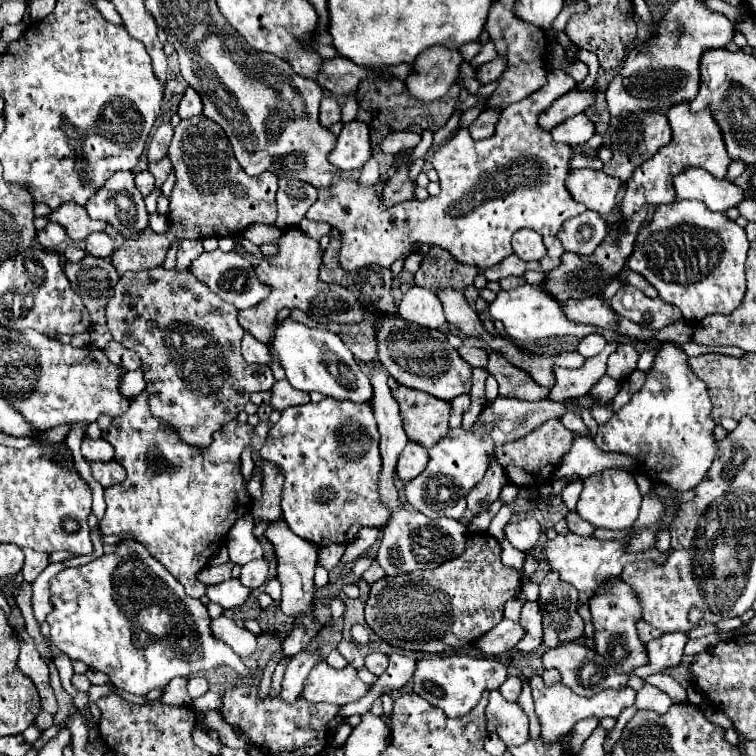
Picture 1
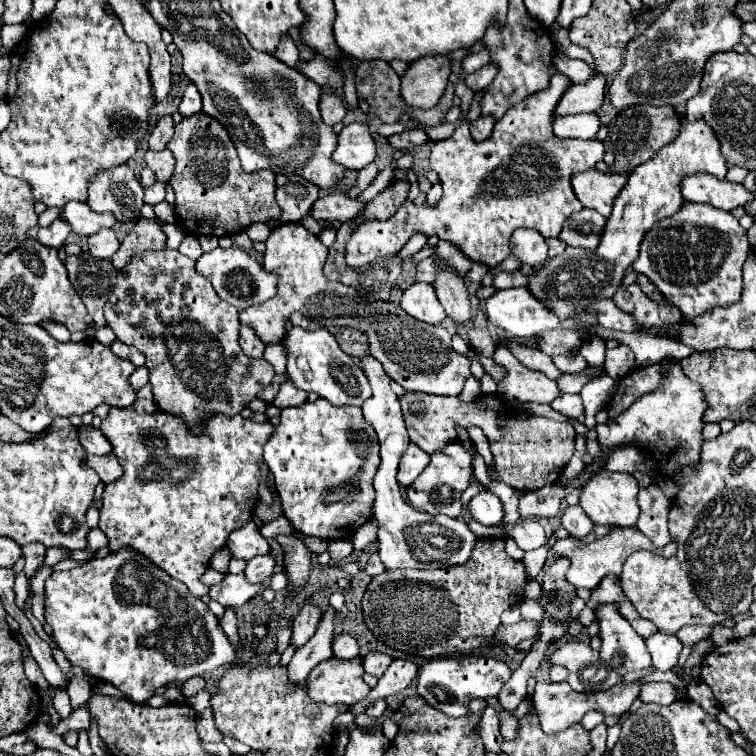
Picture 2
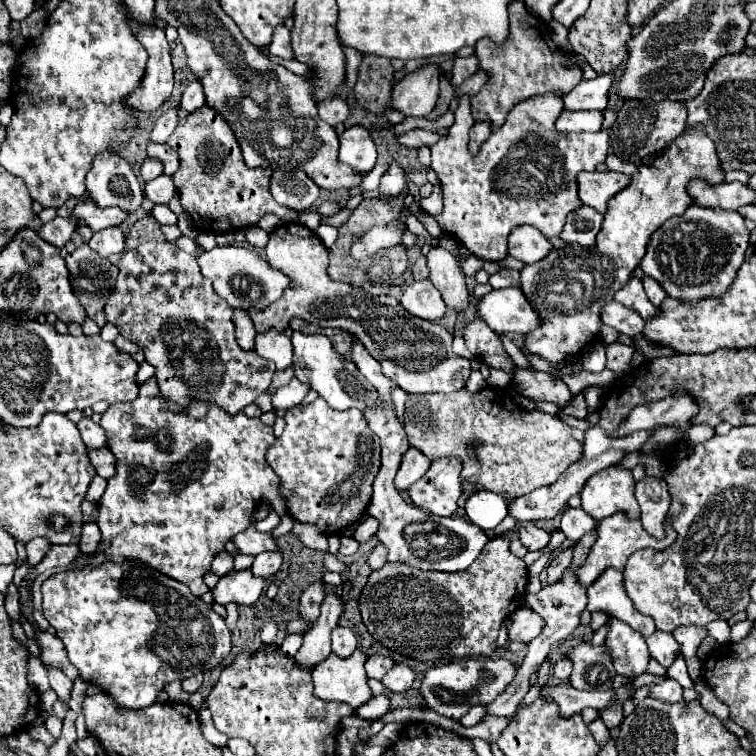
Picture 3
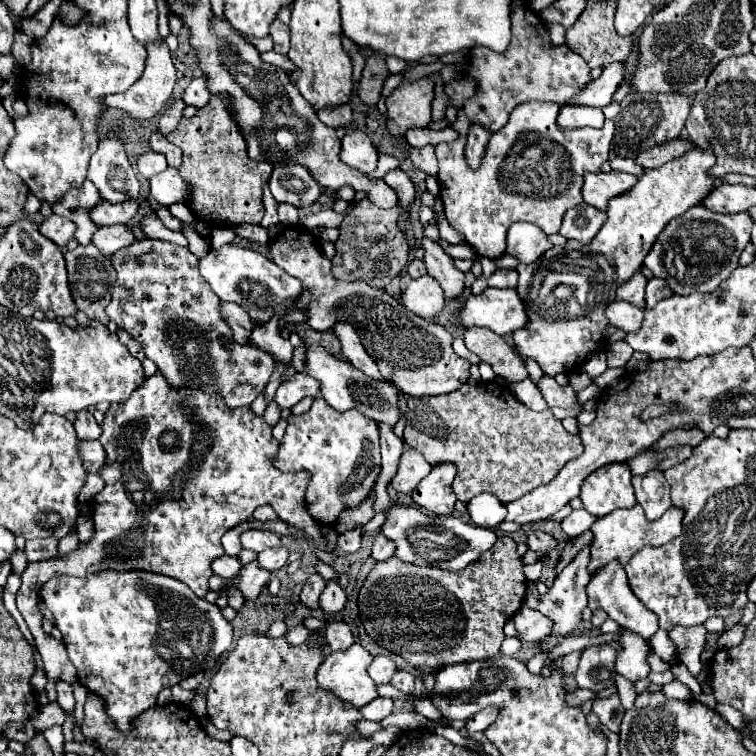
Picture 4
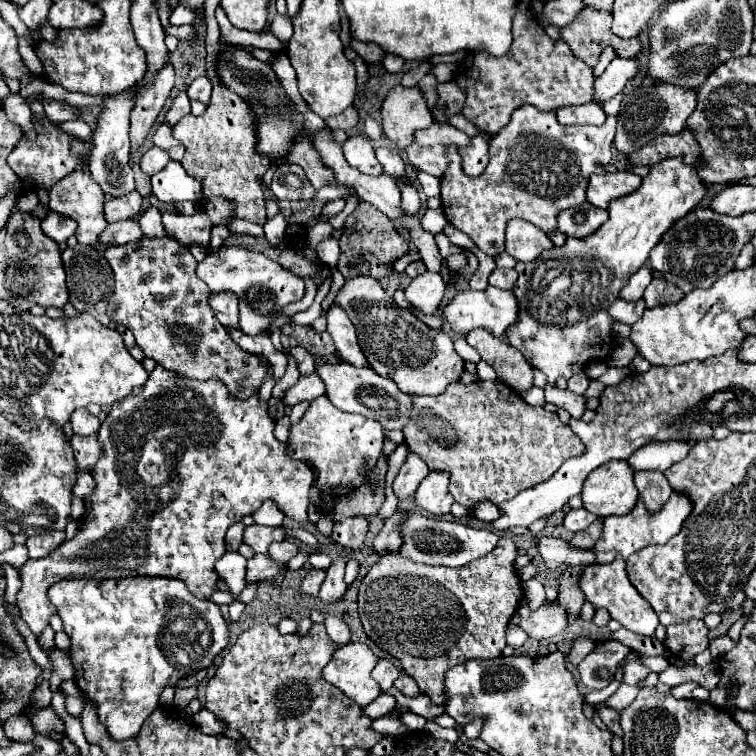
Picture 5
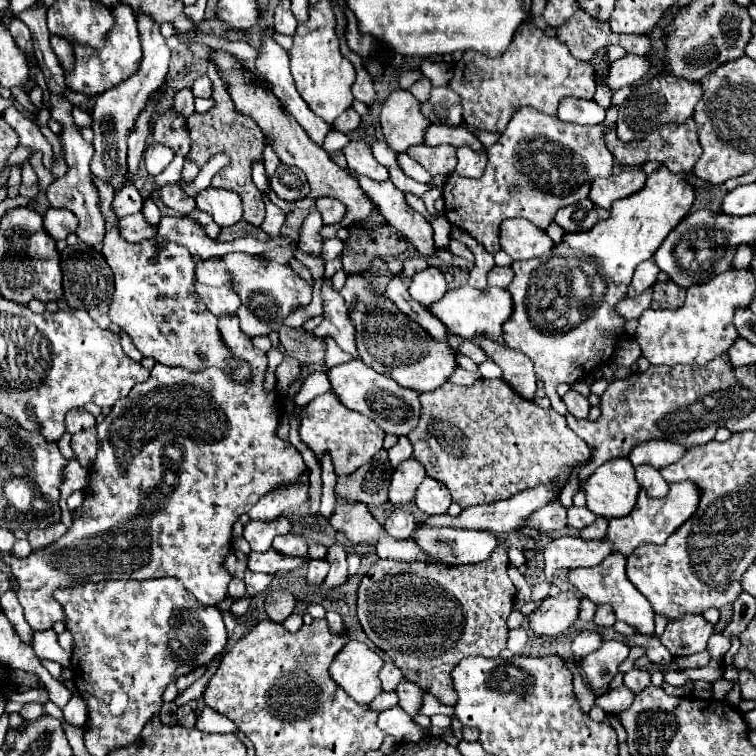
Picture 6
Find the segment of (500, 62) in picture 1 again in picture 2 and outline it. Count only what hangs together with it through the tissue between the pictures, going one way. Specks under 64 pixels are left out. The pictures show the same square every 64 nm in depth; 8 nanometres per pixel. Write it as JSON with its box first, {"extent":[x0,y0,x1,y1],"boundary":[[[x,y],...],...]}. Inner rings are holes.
{"extent":[468,64,498,92],"boundary":[[[486,64],[486,66],[482,66],[480,70],[476,70],[468,76],[468,88],[472,88],[474,92],[480,90],[480,88],[488,88],[496,74],[498,74],[498,66],[496,64]]]}

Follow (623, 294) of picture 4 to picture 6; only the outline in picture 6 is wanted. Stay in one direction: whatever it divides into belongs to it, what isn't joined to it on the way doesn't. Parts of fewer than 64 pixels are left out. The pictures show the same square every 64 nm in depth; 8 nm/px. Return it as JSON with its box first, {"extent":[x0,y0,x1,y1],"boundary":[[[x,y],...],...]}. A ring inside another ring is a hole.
{"extent":[628,260,660,294],"boundary":[[[646,260],[646,262],[642,262],[642,264],[636,268],[634,276],[632,276],[632,282],[630,282],[628,292],[642,294],[644,290],[648,290],[648,288],[656,282],[658,272],[660,272],[660,270],[658,270],[658,266],[654,264],[654,260]]]}

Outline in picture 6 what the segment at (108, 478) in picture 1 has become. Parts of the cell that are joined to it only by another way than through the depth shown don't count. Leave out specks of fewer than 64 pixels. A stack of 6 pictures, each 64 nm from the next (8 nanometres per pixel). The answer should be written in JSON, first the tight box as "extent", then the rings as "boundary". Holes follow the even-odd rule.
{"extent":[72,428,98,468],"boundary":[[[96,428],[78,432],[72,436],[72,450],[76,460],[82,464],[82,468],[92,468],[94,456],[98,452],[98,440],[96,440]]]}

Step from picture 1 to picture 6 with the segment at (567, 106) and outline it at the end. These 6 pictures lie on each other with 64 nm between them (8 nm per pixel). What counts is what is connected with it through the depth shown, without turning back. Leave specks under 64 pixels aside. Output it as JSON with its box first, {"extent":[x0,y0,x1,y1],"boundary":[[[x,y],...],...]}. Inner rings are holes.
{"extent":[606,54,650,92],"boundary":[[[628,54],[616,62],[610,64],[610,72],[606,74],[606,84],[610,84],[612,92],[638,82],[650,68],[650,62],[646,56],[634,56]]]}

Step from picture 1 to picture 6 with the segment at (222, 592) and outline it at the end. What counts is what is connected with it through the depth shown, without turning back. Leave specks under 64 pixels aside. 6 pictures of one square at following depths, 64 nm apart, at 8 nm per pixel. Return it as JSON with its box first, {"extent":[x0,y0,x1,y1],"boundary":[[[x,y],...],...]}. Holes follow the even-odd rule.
{"extent":[248,548,304,576],"boundary":[[[272,548],[266,550],[266,552],[252,552],[248,556],[248,570],[262,572],[262,574],[270,574],[270,576],[274,576],[276,572],[294,570],[294,568],[298,568],[302,564],[304,564],[302,558],[282,556],[276,550],[272,550]]]}

